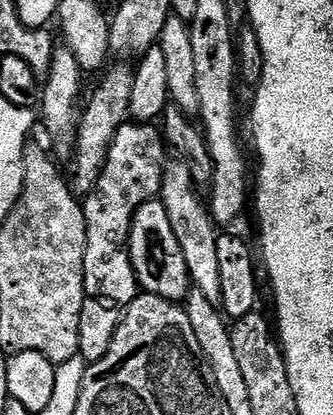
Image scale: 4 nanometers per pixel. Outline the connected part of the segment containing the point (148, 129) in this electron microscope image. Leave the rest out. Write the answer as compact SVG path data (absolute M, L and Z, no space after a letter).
M156 124L122 125L111 143L97 186L84 198L87 255L85 302L79 323L79 356L86 363L98 361L107 355L125 308L139 296L137 276L129 254L129 236L135 211L160 194L167 164L165 151L167 155L167 144L162 130Z

